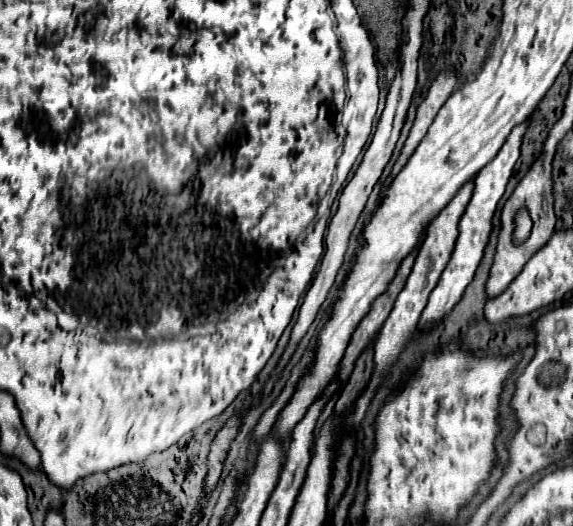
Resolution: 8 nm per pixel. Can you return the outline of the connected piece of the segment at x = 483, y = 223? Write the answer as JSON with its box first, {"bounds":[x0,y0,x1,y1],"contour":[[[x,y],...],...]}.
{"bounds":[420,121,528,329],"contour":[[[528,121],[514,127],[514,131],[508,135],[506,143],[502,145],[502,149],[498,151],[498,155],[494,157],[494,161],[490,161],[476,177],[474,177],[474,191],[472,191],[472,197],[466,205],[466,211],[458,223],[458,239],[456,239],[456,247],[452,251],[452,257],[450,257],[450,263],[446,265],[438,285],[434,287],[434,291],[430,293],[430,301],[422,313],[422,319],[420,319],[420,327],[426,329],[426,327],[432,327],[434,323],[438,323],[442,319],[442,315],[446,315],[462,297],[464,289],[468,287],[470,279],[474,277],[480,261],[482,261],[482,255],[484,255],[484,247],[488,243],[488,237],[492,233],[492,217],[494,217],[494,211],[498,207],[498,201],[500,197],[504,195],[504,189],[506,189],[506,183],[512,175],[512,167],[520,155],[520,143],[522,143],[522,135],[526,133],[526,127],[528,127]]]}

